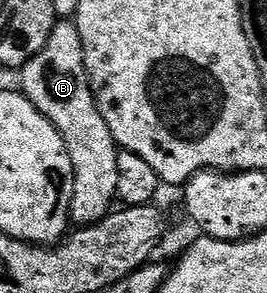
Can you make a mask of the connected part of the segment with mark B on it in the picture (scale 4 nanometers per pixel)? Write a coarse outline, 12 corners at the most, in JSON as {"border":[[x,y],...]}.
{"border":[[68,18],[19,69],[74,170],[71,223],[117,199],[120,152]]}

